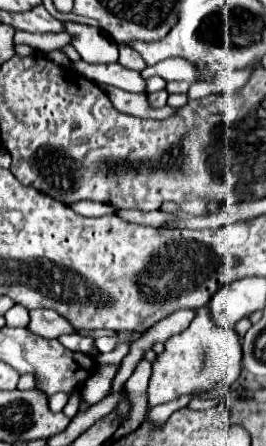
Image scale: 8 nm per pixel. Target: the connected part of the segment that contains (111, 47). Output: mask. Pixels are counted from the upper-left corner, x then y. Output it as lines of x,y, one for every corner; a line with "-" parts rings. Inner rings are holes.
64,23
72,35
72,45
86,63
114,63
118,61
118,45
106,37
98,27
86,27
78,23

